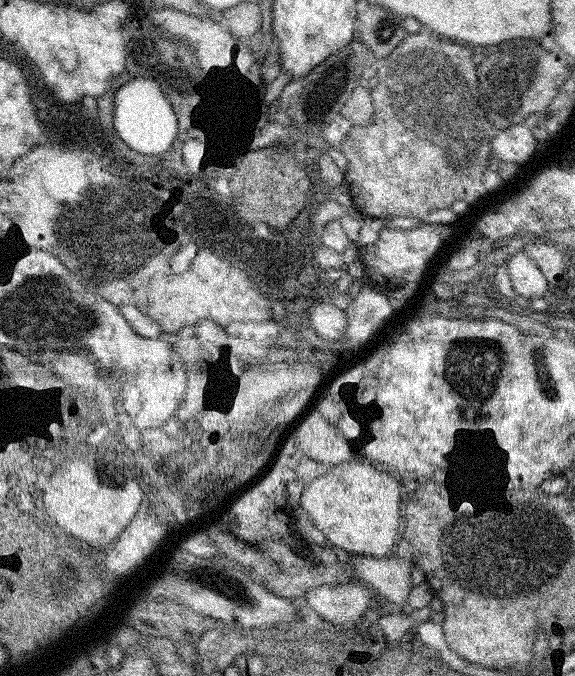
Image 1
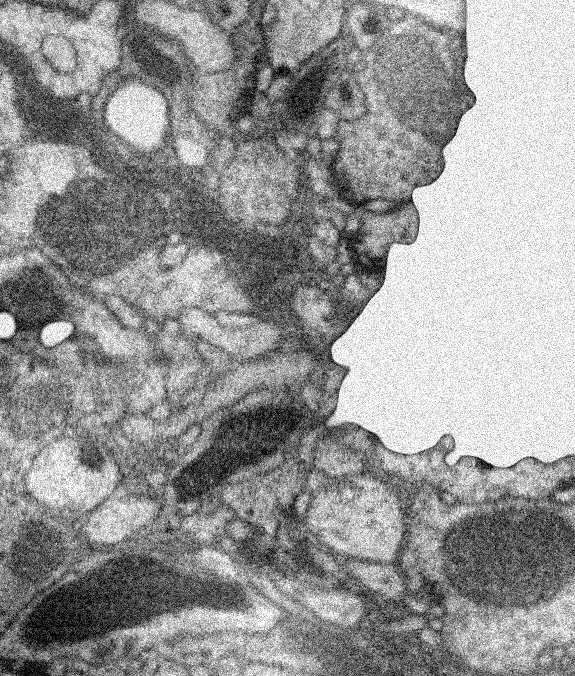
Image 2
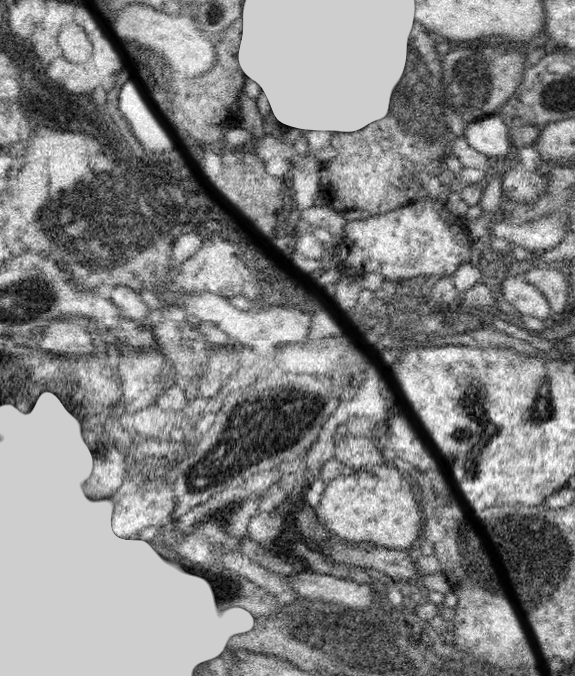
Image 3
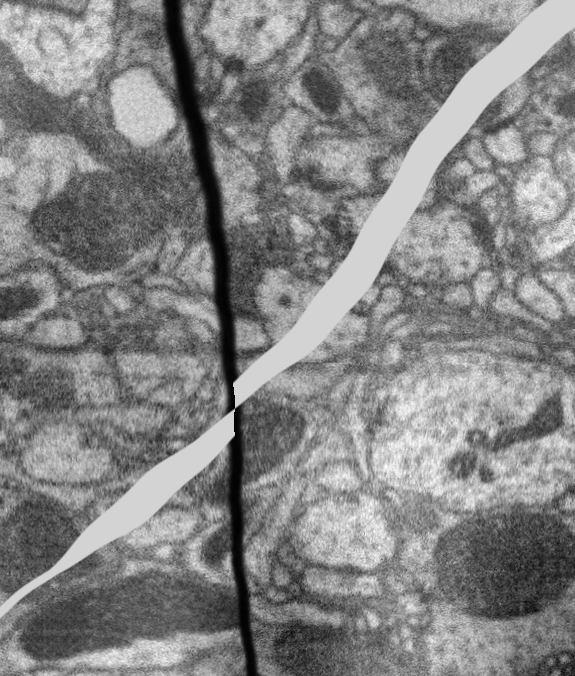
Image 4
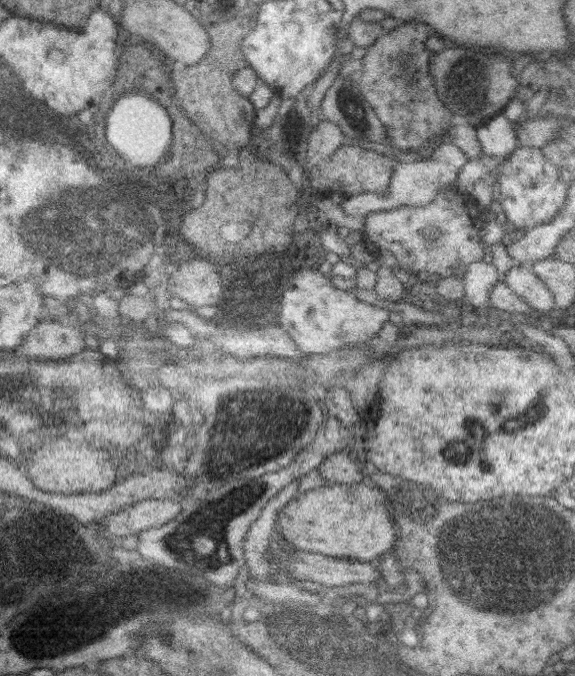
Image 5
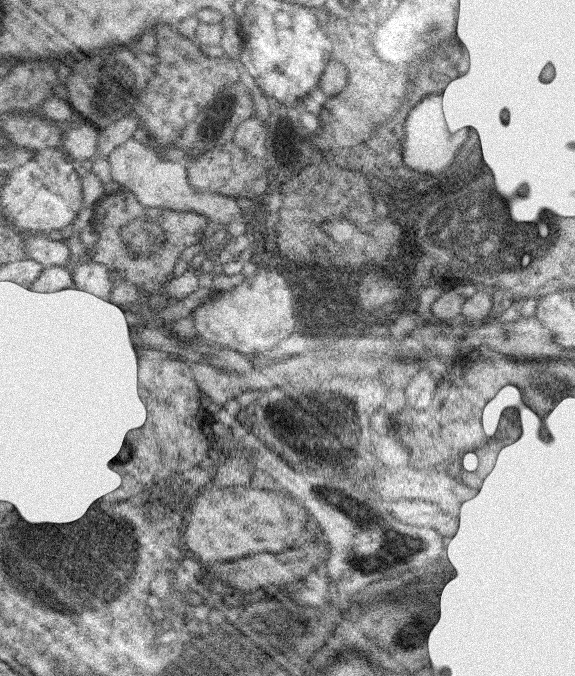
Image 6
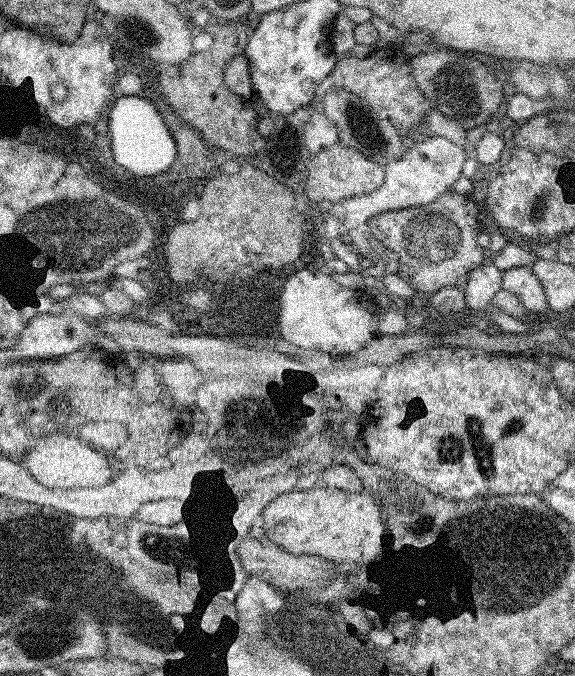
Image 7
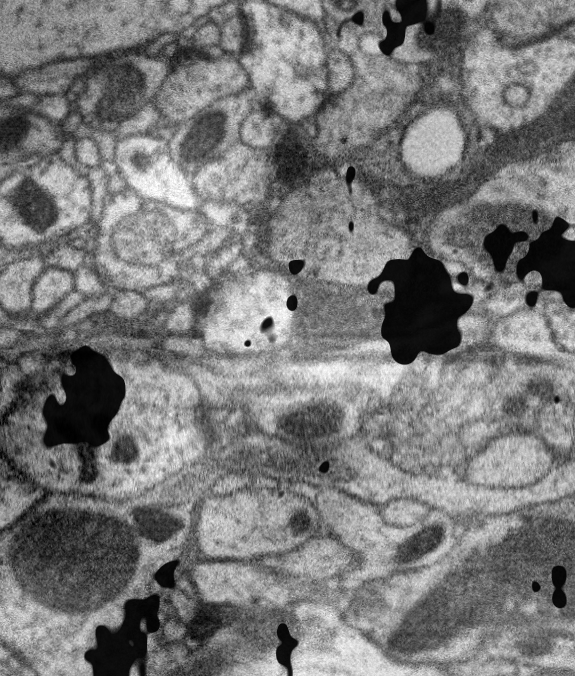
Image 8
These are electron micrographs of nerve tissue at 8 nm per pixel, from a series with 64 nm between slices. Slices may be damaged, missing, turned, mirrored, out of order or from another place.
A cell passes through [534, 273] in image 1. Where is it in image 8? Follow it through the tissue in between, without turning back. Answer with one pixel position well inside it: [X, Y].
[54, 284]

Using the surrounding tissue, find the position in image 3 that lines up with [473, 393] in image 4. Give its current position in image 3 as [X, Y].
[456, 390]

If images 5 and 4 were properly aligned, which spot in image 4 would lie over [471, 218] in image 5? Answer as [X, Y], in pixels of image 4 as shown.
[477, 228]

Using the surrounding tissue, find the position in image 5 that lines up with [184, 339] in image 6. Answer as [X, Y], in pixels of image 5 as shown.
[390, 339]

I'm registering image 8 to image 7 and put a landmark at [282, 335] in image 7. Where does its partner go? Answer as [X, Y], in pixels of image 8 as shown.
[292, 335]

